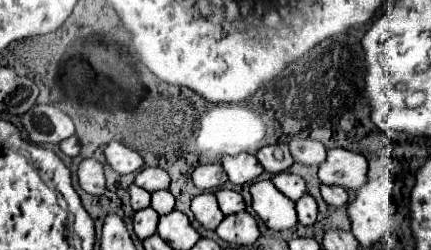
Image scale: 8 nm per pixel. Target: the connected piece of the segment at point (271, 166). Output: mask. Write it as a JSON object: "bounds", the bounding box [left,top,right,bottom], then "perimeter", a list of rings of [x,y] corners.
{"bounds":[257,145,293,175],"perimeter":[[[269,145],[259,149],[257,153],[259,163],[265,167],[265,171],[277,175],[287,171],[293,165],[293,157],[289,153],[289,145]]]}

